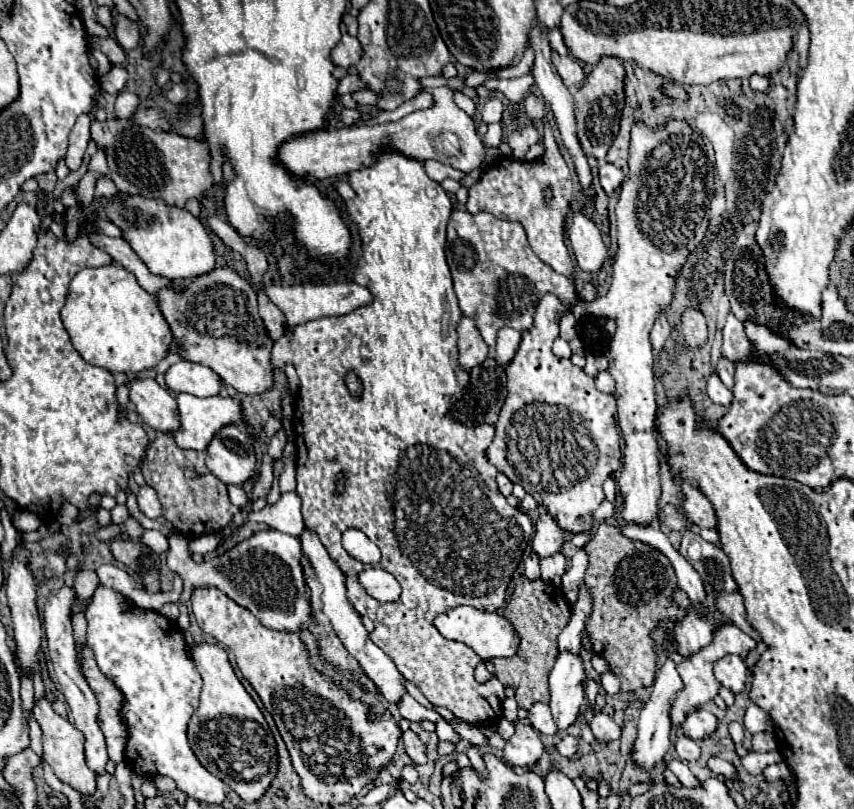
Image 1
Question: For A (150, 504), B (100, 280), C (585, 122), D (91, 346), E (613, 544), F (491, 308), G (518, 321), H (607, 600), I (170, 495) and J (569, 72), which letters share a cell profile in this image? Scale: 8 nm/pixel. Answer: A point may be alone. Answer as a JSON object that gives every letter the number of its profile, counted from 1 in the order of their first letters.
{"A":1,"B":2,"C":3,"D":2,"E":4,"F":5,"G":5,"H":4,"I":6,"J":7}

